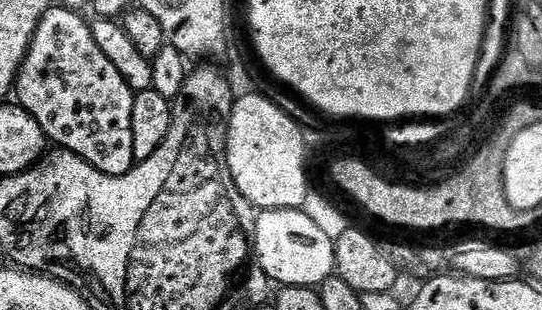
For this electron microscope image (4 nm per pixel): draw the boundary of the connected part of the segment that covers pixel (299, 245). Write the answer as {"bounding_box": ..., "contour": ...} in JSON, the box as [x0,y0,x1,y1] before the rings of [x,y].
{"bounding_box":[255,208,336,288],"contour":[[[277,208],[275,210],[260,210],[255,220],[255,253],[259,267],[267,274],[268,280],[276,284],[288,287],[289,285],[301,285],[302,287],[318,288],[326,279],[336,274],[335,267],[335,240],[325,235],[324,230],[311,221],[300,210],[289,208]]]}

